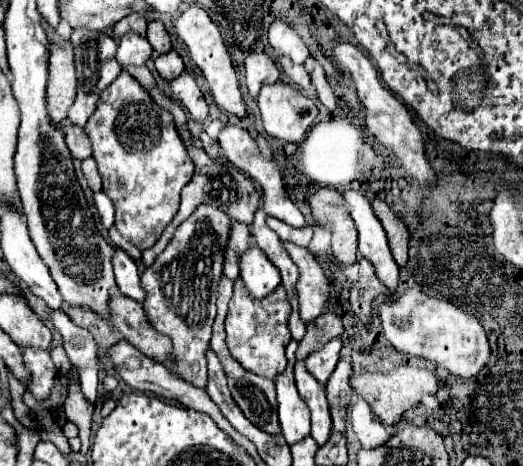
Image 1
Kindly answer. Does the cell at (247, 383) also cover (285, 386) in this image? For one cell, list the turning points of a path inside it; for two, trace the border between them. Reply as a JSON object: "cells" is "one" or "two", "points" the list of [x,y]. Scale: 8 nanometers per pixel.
{"cells":"two","points":[[273,379],[277,396],[277,409],[279,423],[281,426],[281,433]]}

